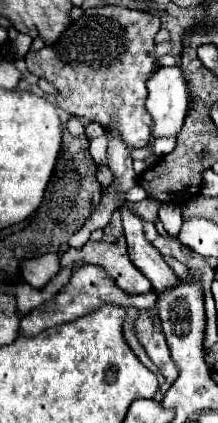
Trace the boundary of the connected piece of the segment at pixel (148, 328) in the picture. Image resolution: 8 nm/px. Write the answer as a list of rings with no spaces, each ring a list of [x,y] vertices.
[[[156,307],[148,313],[148,311],[140,311],[140,317],[136,321],[136,333],[138,333],[138,339],[140,343],[144,345],[148,357],[152,359],[152,363],[162,371],[164,379],[168,383],[174,383],[174,379],[178,377],[178,369],[174,367],[174,361],[170,357],[170,349],[166,345],[166,339],[164,339],[164,333],[162,331],[156,331],[152,327],[152,317],[158,315],[156,313]]]

